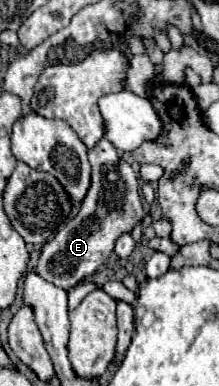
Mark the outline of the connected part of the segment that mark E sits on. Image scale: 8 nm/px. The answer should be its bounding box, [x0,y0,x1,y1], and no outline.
[36,139,146,291]

